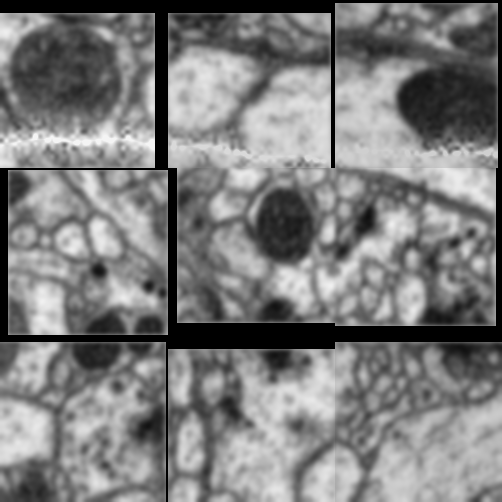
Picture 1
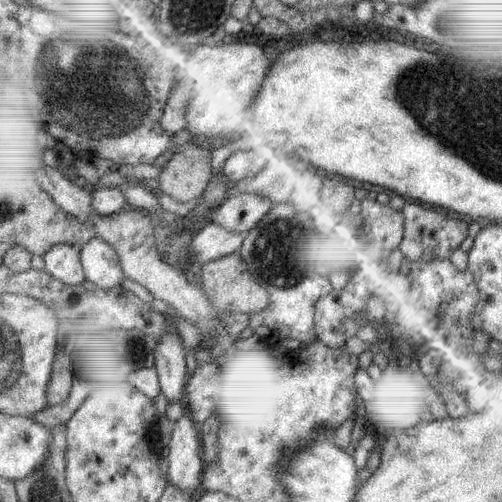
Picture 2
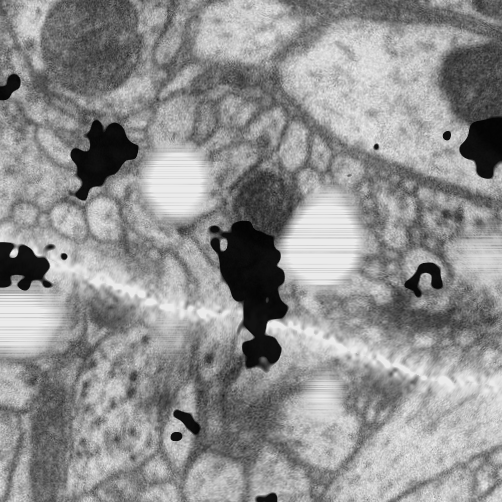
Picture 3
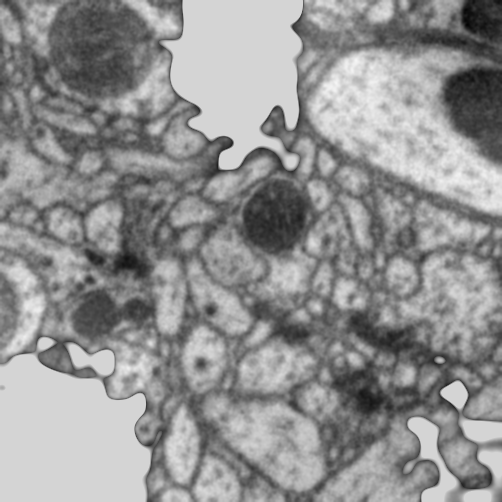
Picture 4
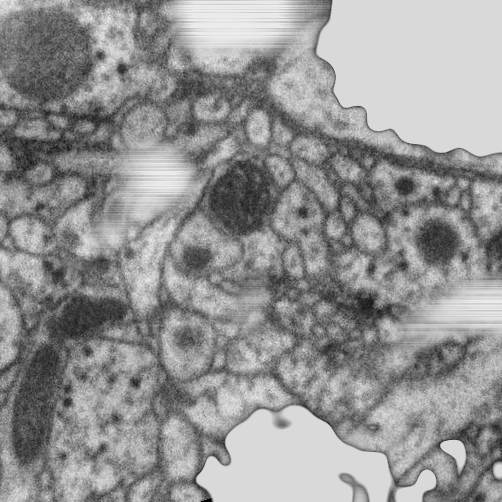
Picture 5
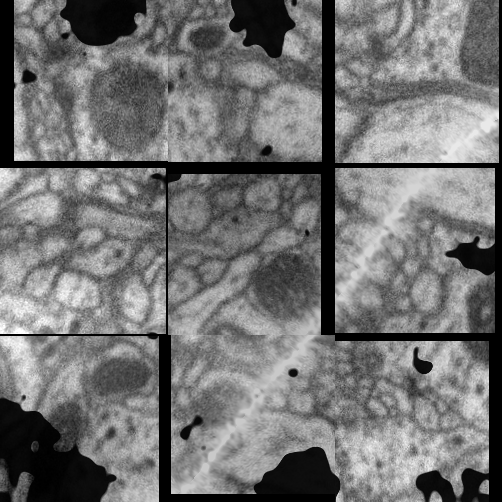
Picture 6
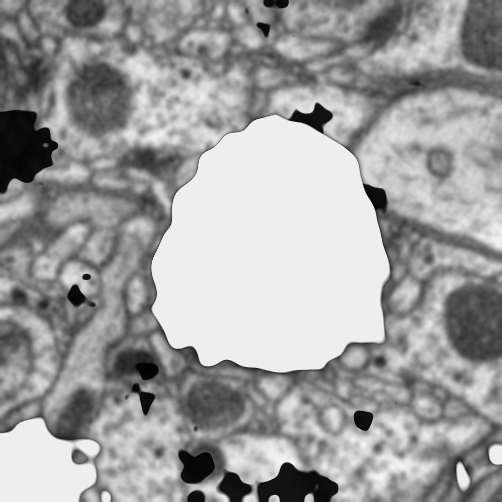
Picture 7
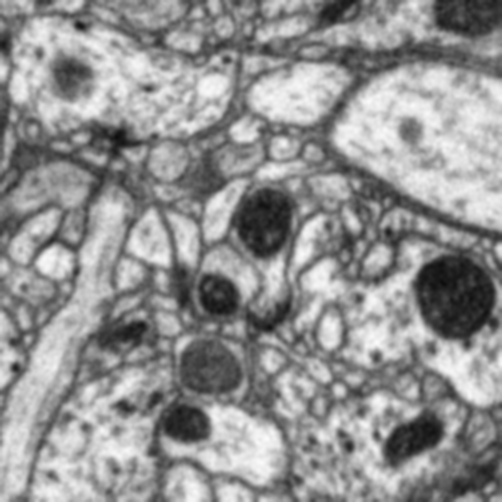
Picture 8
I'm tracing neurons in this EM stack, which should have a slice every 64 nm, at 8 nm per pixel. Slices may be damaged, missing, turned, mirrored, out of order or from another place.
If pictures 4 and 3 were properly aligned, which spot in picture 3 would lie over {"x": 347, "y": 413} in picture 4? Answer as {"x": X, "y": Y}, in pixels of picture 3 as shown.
{"x": 368, "y": 392}

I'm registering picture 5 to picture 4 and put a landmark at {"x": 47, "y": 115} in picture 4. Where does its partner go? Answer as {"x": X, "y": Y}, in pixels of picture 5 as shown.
{"x": 1, "y": 127}

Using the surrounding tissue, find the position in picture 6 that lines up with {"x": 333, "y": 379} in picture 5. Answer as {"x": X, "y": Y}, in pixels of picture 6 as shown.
{"x": 371, "y": 449}

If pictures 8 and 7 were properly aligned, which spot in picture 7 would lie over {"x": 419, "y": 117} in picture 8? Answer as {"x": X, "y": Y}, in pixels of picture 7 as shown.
{"x": 449, "y": 147}

